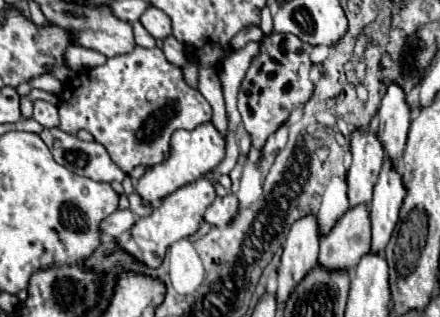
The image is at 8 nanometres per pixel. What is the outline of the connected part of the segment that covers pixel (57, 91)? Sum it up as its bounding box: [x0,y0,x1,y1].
[17,75,63,96]

